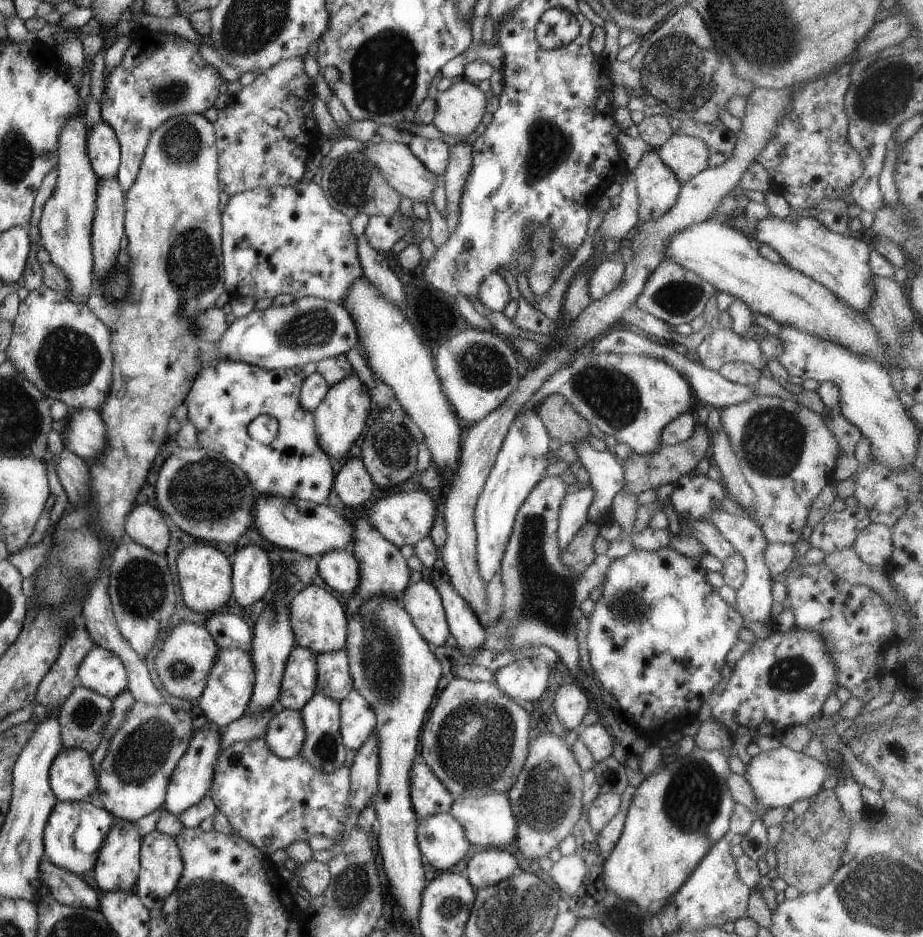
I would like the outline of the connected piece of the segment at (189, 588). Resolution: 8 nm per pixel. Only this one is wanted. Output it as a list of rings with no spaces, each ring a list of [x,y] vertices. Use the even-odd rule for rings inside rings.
[[[192,543],[184,548],[176,559],[178,584],[185,605],[194,612],[216,612],[230,600],[233,594],[232,563],[220,548],[212,543]]]

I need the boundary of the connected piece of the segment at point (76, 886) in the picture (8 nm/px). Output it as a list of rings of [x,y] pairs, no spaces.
[[[45,857],[41,860],[40,872],[43,886],[50,886],[49,891],[56,898],[56,902],[66,906],[99,910],[96,890],[81,876],[58,868]]]

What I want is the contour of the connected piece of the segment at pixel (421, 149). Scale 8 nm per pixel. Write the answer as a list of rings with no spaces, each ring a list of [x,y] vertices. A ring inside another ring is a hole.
[[[414,135],[407,144],[410,152],[424,163],[432,174],[444,174],[448,166],[450,145],[441,139],[427,139]]]

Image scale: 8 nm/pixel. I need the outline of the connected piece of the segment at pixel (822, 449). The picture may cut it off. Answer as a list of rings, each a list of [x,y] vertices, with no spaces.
[[[758,395],[742,404],[734,404],[721,410],[720,418],[740,470],[755,493],[757,503],[752,516],[762,526],[768,543],[796,544],[807,524],[810,504],[832,480],[840,452],[836,436],[830,432],[822,415],[794,400],[783,400],[776,396]]]

